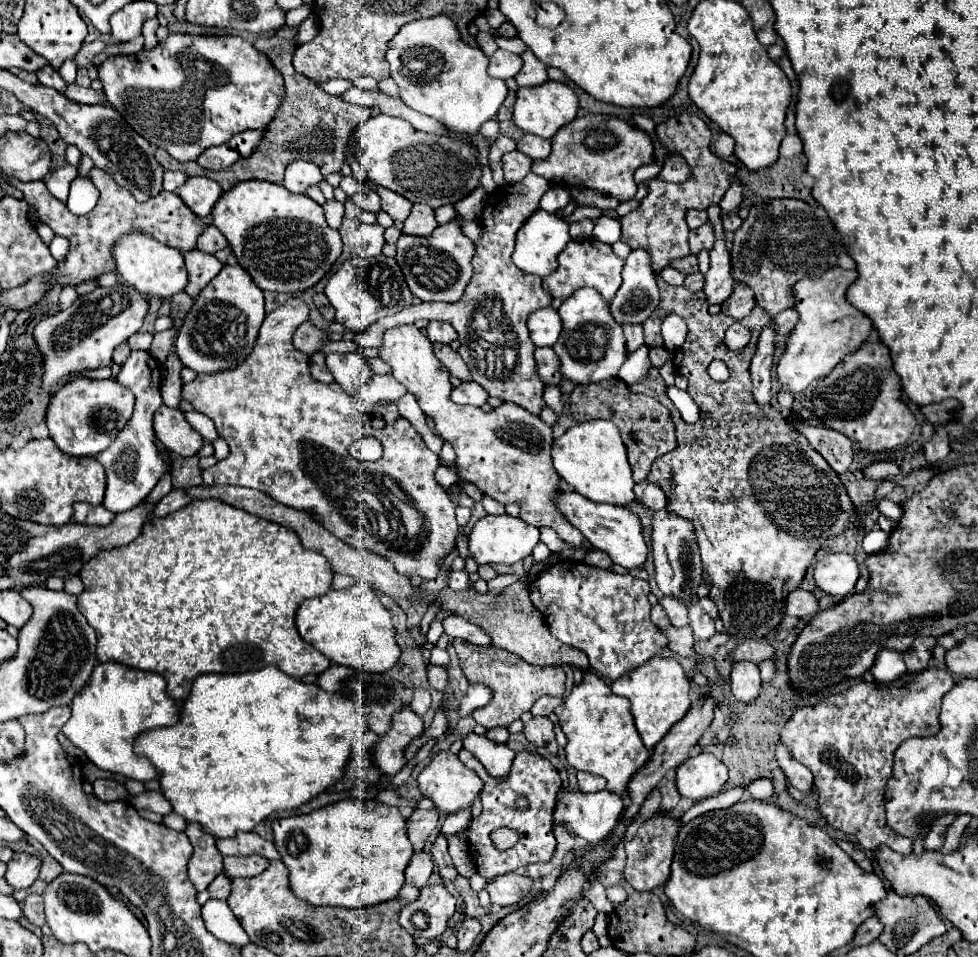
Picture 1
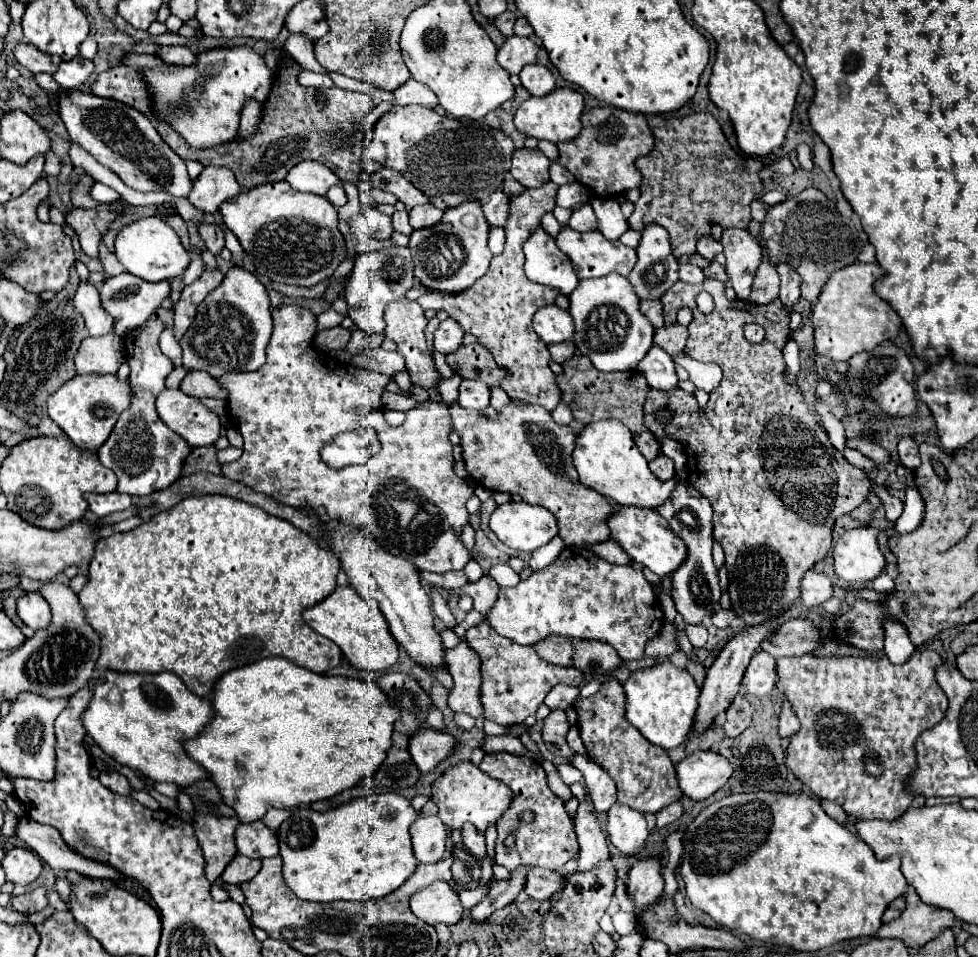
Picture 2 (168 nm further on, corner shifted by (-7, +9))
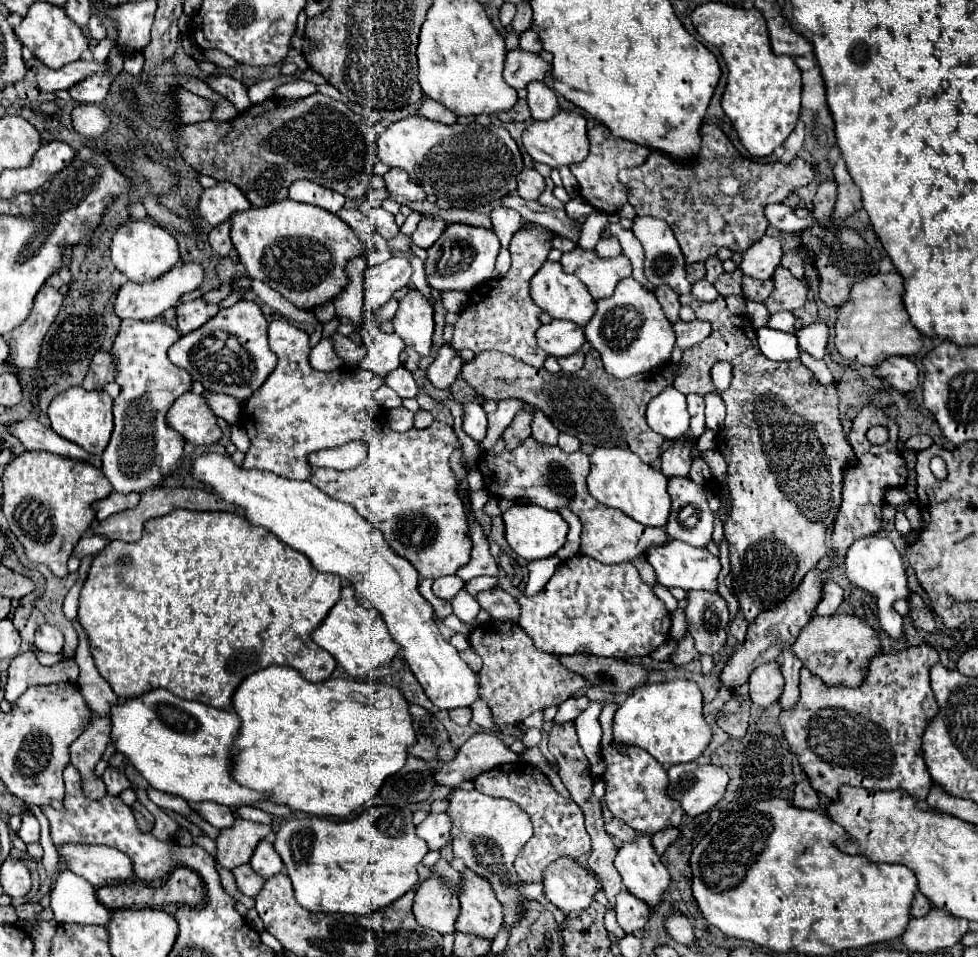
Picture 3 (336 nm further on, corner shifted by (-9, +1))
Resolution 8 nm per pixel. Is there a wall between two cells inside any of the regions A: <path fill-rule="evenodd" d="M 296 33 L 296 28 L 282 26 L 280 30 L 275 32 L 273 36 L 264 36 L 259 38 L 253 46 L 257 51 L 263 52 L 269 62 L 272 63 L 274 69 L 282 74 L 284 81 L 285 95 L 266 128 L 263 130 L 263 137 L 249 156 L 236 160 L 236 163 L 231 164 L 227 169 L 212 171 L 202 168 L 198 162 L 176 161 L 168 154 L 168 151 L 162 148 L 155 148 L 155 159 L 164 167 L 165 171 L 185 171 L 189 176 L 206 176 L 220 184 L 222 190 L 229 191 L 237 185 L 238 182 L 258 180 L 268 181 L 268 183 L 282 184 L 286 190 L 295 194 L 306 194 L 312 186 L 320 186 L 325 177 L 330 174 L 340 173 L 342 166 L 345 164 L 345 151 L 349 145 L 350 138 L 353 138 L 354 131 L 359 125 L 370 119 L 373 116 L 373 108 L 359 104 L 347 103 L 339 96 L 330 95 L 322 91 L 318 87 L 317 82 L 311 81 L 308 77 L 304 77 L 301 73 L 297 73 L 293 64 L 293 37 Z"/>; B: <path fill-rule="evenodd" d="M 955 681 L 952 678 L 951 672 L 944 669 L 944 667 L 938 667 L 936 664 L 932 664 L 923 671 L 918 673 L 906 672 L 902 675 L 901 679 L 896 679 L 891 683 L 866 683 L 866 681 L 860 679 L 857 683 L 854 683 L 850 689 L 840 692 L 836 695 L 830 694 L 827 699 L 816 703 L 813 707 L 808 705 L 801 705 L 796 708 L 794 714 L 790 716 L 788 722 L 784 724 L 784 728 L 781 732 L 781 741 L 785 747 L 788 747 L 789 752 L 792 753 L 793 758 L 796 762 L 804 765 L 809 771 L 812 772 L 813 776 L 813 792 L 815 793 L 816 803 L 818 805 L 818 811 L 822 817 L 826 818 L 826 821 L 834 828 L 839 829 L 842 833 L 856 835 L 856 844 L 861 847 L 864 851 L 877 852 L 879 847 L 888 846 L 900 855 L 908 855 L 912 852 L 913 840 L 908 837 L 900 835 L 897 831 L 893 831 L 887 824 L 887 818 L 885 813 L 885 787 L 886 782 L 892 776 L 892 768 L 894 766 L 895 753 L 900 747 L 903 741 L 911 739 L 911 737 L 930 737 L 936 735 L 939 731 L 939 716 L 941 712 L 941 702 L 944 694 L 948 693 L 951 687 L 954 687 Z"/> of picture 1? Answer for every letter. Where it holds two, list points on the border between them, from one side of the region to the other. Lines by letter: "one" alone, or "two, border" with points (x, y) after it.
A: two, border (324, 178), (319, 168), (313, 162), (298, 159), (293, 160), (285, 168), (282, 183)
B: one

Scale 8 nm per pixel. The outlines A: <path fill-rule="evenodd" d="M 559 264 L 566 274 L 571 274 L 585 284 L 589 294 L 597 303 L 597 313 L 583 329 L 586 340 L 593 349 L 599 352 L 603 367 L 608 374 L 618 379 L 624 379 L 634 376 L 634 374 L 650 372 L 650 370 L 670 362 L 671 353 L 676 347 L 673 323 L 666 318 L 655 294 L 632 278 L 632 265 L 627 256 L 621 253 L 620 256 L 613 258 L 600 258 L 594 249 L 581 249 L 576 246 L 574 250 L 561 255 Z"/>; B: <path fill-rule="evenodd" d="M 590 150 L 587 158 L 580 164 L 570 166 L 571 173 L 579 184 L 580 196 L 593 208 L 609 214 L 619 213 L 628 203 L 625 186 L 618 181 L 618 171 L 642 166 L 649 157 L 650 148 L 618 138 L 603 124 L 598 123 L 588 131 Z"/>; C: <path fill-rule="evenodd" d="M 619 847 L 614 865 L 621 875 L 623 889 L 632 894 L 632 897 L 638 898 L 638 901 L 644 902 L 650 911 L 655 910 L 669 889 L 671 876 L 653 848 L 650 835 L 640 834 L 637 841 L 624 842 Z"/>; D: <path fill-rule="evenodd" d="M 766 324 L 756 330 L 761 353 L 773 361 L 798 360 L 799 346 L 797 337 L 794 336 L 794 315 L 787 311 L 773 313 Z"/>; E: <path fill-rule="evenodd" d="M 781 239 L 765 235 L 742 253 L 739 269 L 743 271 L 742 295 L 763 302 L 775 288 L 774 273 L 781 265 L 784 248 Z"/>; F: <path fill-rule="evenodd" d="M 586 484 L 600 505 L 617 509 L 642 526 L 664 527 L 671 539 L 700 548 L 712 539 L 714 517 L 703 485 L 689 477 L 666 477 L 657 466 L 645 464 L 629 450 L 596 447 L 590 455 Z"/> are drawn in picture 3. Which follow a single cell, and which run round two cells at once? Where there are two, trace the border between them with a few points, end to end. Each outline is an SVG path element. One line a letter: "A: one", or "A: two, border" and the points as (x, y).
A: two, border (631, 277), (624, 277), (608, 297), (595, 300)
B: one
C: one
D: two, border (766, 326), (780, 330), (793, 334)
E: two, border (744, 275), (757, 279), (773, 277)
F: two, border (667, 477), (666, 491), (671, 503), (665, 526)

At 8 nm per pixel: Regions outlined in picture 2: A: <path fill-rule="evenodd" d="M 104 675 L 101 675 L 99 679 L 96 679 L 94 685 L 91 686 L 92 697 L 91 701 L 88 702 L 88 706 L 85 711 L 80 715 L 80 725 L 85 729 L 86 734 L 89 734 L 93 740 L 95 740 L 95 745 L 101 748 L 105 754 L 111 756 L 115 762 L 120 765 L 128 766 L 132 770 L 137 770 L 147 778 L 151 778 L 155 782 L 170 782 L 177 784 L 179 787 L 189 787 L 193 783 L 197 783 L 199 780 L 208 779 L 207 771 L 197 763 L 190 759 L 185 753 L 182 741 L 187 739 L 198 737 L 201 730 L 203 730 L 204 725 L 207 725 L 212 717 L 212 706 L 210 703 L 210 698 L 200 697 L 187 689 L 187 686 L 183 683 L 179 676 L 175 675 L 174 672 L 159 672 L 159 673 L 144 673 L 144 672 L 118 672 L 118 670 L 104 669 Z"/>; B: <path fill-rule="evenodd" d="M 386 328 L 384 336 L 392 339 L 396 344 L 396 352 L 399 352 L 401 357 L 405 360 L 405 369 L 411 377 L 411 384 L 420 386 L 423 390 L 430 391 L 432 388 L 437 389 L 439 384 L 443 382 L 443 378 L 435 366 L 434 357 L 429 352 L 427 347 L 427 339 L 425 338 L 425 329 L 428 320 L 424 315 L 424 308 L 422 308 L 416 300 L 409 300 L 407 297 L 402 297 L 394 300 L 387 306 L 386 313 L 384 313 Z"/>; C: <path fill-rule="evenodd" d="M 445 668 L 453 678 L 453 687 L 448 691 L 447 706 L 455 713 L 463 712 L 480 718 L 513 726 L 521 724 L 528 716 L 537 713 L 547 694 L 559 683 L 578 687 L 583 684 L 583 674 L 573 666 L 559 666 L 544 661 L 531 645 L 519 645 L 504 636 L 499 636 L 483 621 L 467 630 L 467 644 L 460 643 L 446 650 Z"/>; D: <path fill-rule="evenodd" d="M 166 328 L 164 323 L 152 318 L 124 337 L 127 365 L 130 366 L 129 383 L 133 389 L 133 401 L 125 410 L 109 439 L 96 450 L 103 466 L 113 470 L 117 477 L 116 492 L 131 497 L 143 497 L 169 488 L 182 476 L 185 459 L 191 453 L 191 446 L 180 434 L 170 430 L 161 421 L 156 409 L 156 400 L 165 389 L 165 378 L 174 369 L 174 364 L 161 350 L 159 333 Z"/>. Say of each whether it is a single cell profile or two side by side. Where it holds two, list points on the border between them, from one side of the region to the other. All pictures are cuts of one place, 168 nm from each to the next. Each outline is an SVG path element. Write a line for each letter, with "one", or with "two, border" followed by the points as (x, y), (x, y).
A: one
B: one
C: two, border (466, 644), (478, 655), (480, 660), (479, 705), (482, 708), (482, 715)
D: one

